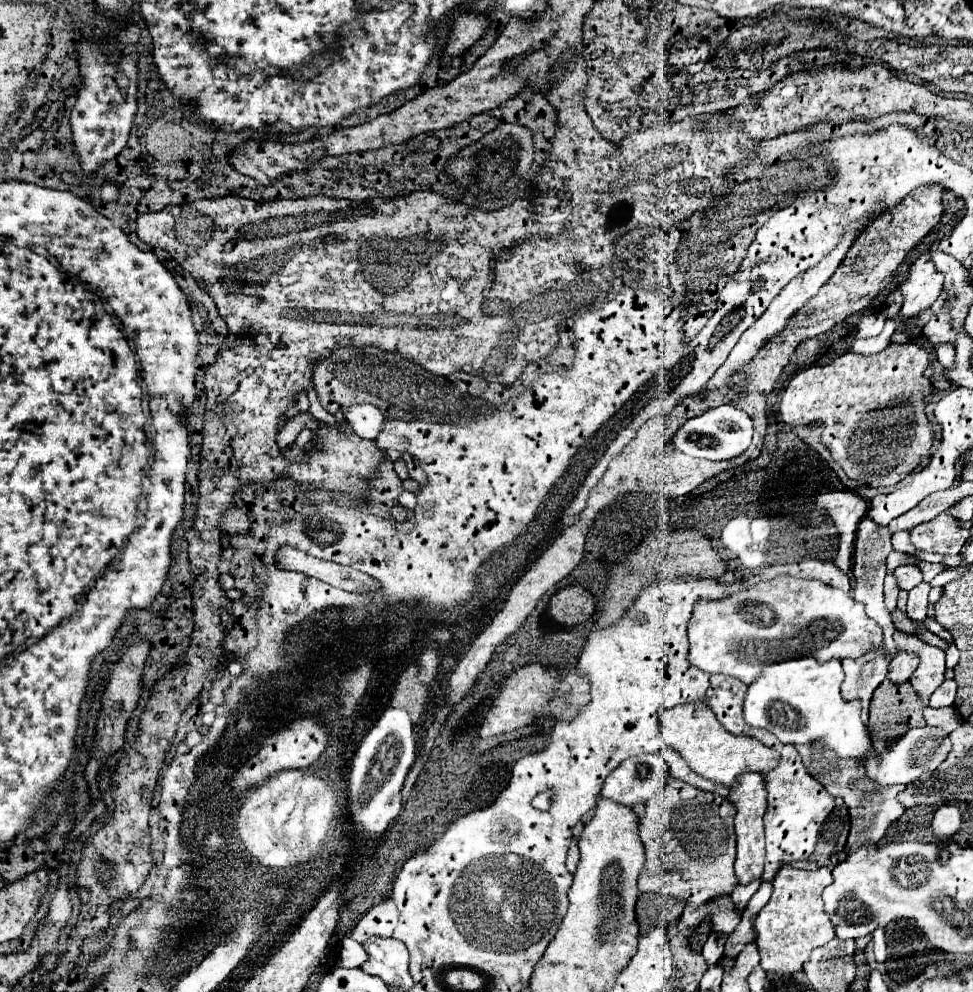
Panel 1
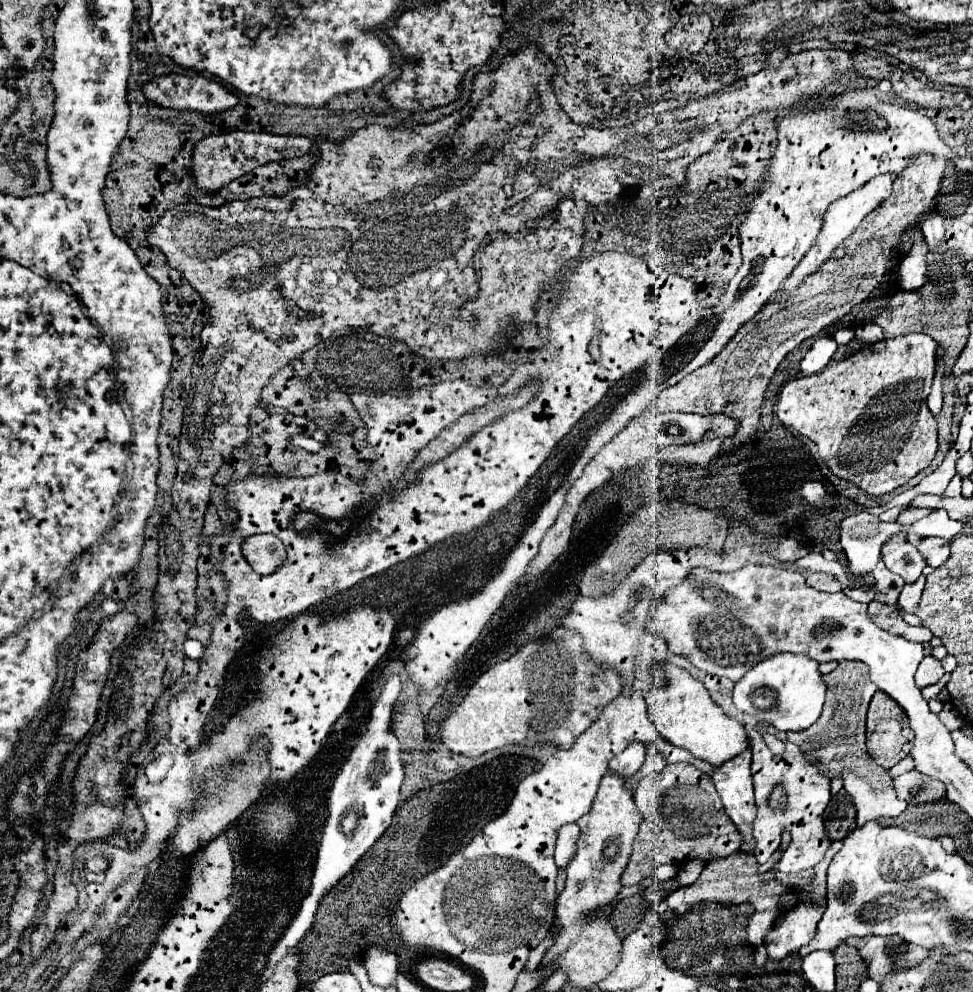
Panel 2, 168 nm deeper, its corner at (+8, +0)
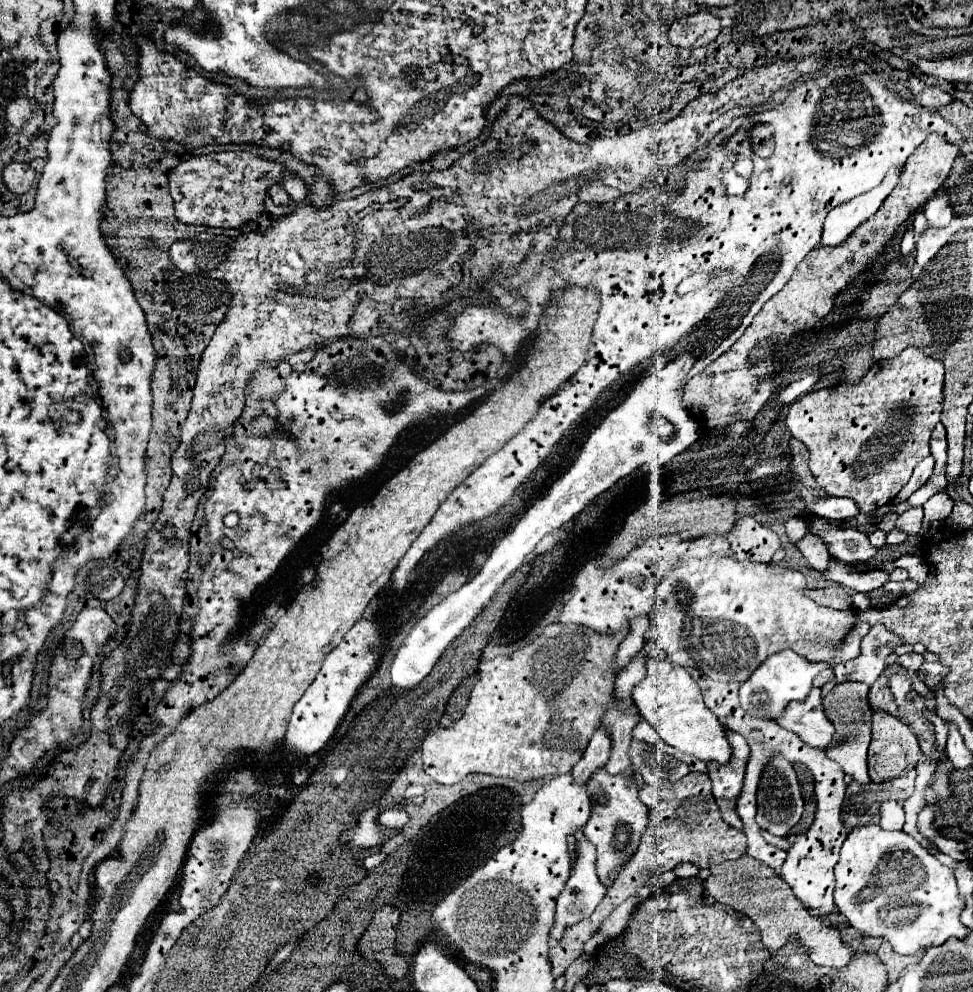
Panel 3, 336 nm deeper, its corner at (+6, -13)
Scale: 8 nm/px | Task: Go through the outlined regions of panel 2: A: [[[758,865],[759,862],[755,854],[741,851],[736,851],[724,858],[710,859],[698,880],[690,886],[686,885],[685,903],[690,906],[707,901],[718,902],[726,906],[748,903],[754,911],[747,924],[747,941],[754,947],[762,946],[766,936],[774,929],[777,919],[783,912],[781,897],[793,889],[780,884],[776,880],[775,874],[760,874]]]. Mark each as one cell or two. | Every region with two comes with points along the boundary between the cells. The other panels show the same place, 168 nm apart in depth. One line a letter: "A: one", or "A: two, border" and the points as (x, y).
A: one

